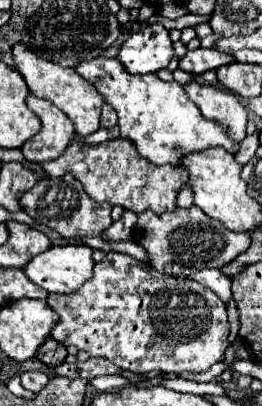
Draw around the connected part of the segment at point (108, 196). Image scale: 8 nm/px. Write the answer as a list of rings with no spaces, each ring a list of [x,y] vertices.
[[[114,139],[100,145],[86,145],[72,141],[58,159],[40,163],[40,167],[50,177],[62,177],[68,171],[84,185],[86,193],[94,201],[120,205],[134,213],[142,213],[146,209],[152,209],[158,215],[174,211],[178,207],[176,195],[188,183],[186,169],[172,165],[162,165],[162,167],[152,165],[150,161],[140,157],[140,153],[134,149],[134,143],[128,139]]]

